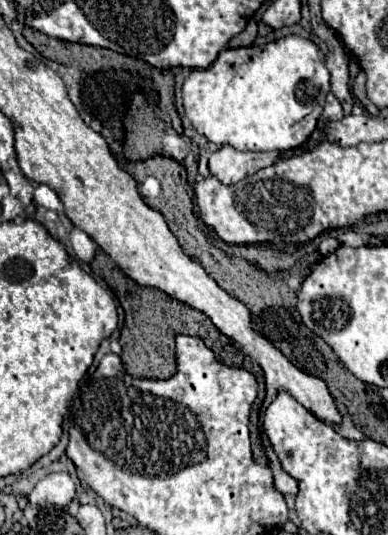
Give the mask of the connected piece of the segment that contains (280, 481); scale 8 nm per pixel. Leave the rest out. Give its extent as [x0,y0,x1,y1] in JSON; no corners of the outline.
[261,434,297,495]

